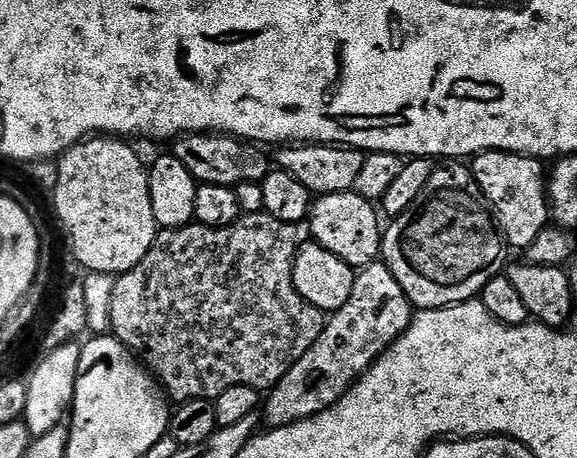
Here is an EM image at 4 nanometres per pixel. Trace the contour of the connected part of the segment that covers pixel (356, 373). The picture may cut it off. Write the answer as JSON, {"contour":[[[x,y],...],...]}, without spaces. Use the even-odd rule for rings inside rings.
{"contour":[[[380,260],[372,266],[362,267],[356,273],[353,292],[349,292],[349,300],[345,300],[343,307],[326,319],[321,336],[317,336],[317,344],[313,344],[313,348],[309,348],[309,352],[305,352],[305,356],[301,356],[301,360],[297,360],[293,368],[285,372],[282,380],[271,387],[261,406],[262,421],[271,428],[297,424],[337,404],[337,400],[345,396],[347,389],[407,331],[412,317],[412,304],[405,296],[401,284],[397,284],[393,272],[389,272],[386,262]]]}

